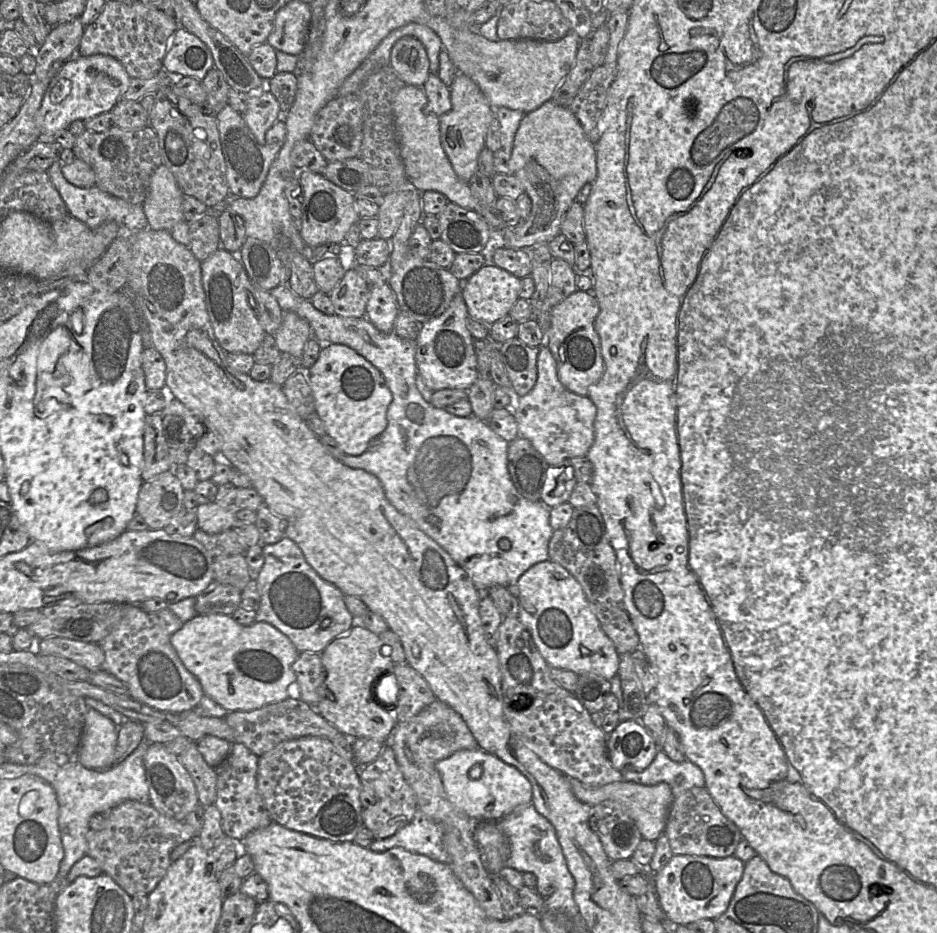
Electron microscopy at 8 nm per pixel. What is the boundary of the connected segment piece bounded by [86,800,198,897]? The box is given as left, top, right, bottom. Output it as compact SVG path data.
M127 800L103 815L106 821L104 829L100 831L90 829L86 834L87 855L100 864L103 874L110 876L131 897L138 894L149 895L171 865L171 852L182 843L197 841L198 833L186 821L178 821L162 815L150 803L142 804Z

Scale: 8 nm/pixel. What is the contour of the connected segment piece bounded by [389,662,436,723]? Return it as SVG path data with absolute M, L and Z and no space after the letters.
M408 663L394 664L390 673L392 673L397 680L398 697L395 704L391 704L389 707L395 707L398 723L414 717L436 700L425 679L409 666Z

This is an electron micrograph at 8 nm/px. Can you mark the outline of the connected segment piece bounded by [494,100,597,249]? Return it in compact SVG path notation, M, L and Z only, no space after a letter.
M548 100L522 118L514 137L511 160L514 164L514 175L530 197L532 209L528 217L521 219L517 225L504 227L501 232L494 234L494 239L498 240L499 246L511 249L527 249L539 243L549 243L560 233L564 215L580 189L586 183L593 183L597 176L595 144L588 139L579 120L569 108Z

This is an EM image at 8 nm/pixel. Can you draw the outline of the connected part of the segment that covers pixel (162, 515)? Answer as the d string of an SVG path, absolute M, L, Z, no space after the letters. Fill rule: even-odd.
M173 470L143 482L136 513L143 517L149 529L164 529L185 507L184 488Z

